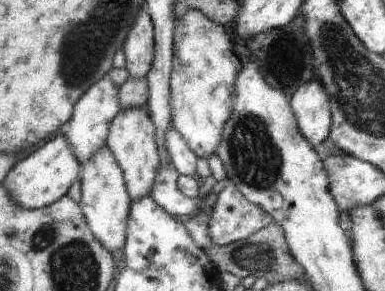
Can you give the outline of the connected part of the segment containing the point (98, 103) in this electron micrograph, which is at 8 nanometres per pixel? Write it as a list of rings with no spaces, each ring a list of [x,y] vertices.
[[[106,75],[101,81],[98,81],[97,85],[93,85],[80,99],[80,103],[77,104],[73,119],[64,133],[69,137],[69,141],[73,143],[73,149],[76,150],[81,164],[85,161],[91,161],[107,144],[112,121],[116,119],[116,115],[121,109],[119,89],[120,86]]]

